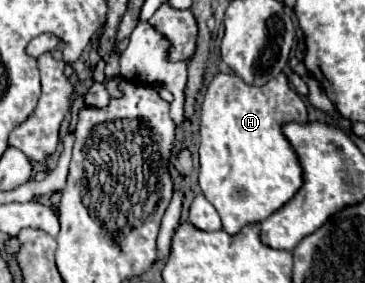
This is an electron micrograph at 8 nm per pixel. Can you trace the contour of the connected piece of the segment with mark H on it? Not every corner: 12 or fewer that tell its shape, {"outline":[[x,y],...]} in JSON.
{"outline":[[216,73],[200,109],[198,183],[226,233],[302,187],[280,125],[306,105]]}

